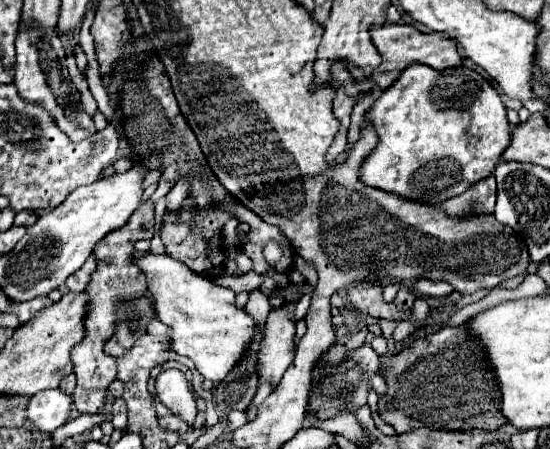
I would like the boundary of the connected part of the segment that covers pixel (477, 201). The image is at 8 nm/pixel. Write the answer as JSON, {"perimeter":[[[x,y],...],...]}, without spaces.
{"perimeter":[[[485,177],[471,185],[465,193],[447,199],[441,203],[447,215],[479,215],[479,213],[493,213],[495,207],[495,177]]]}

